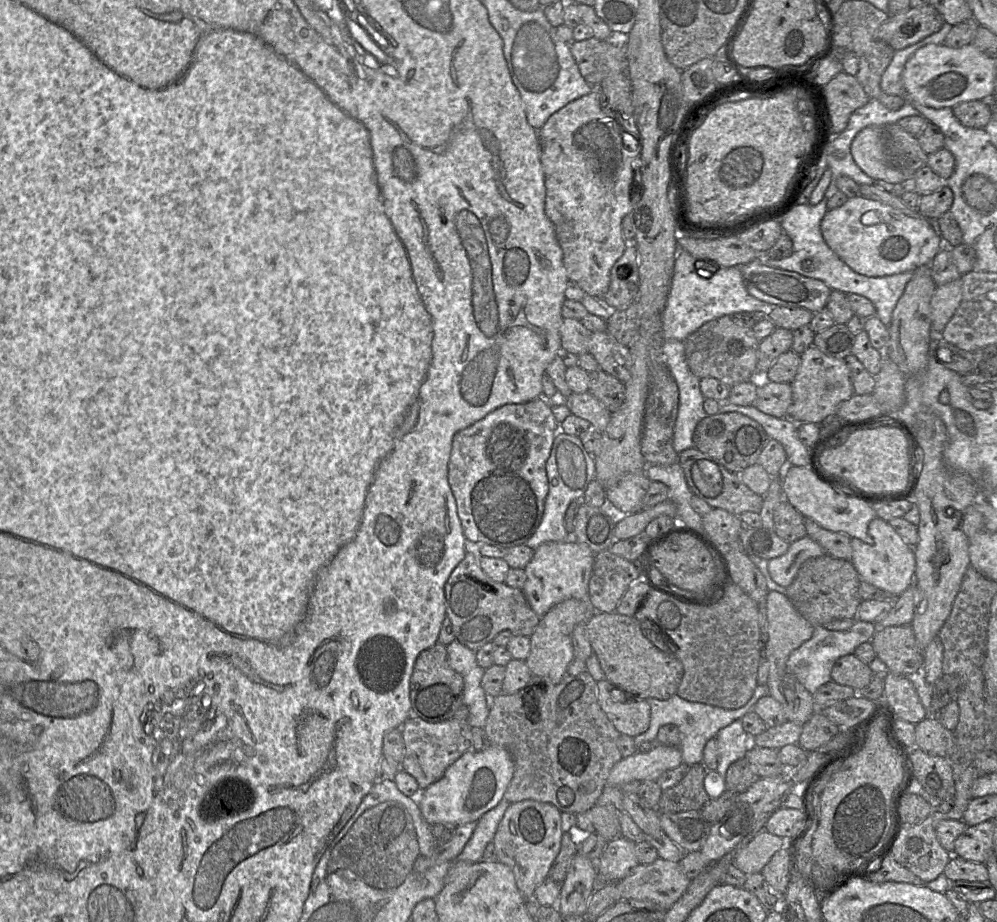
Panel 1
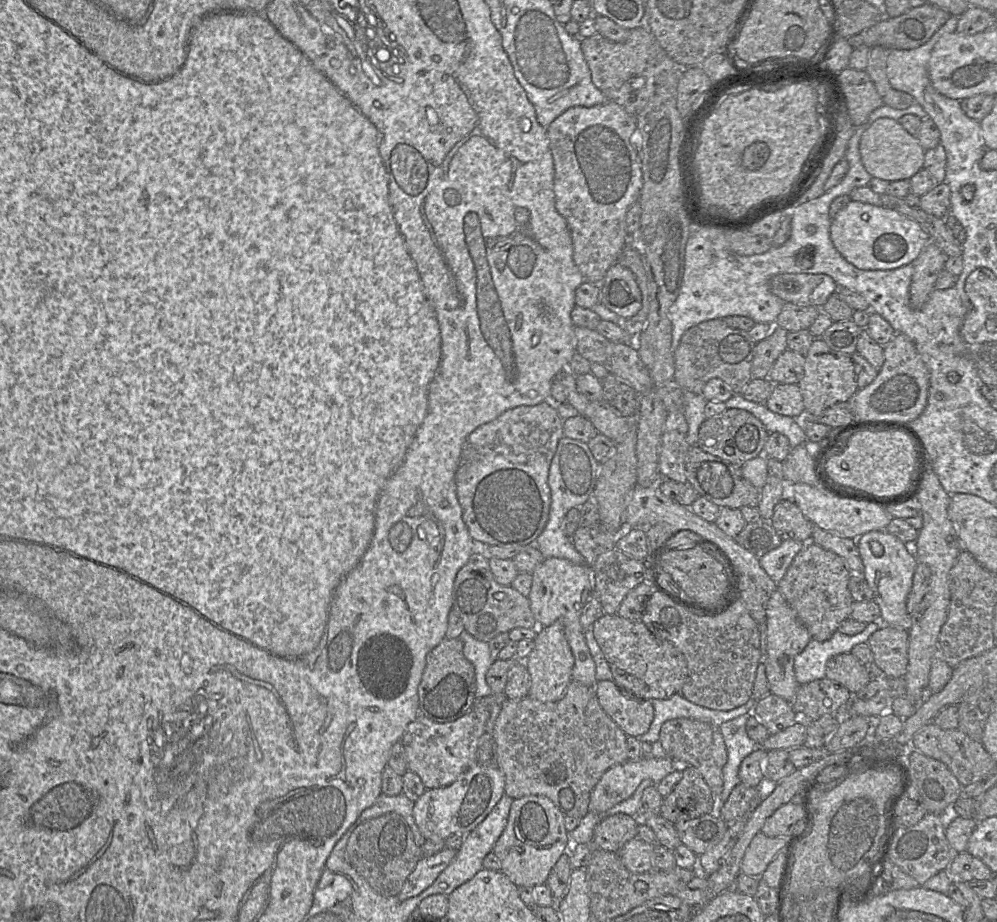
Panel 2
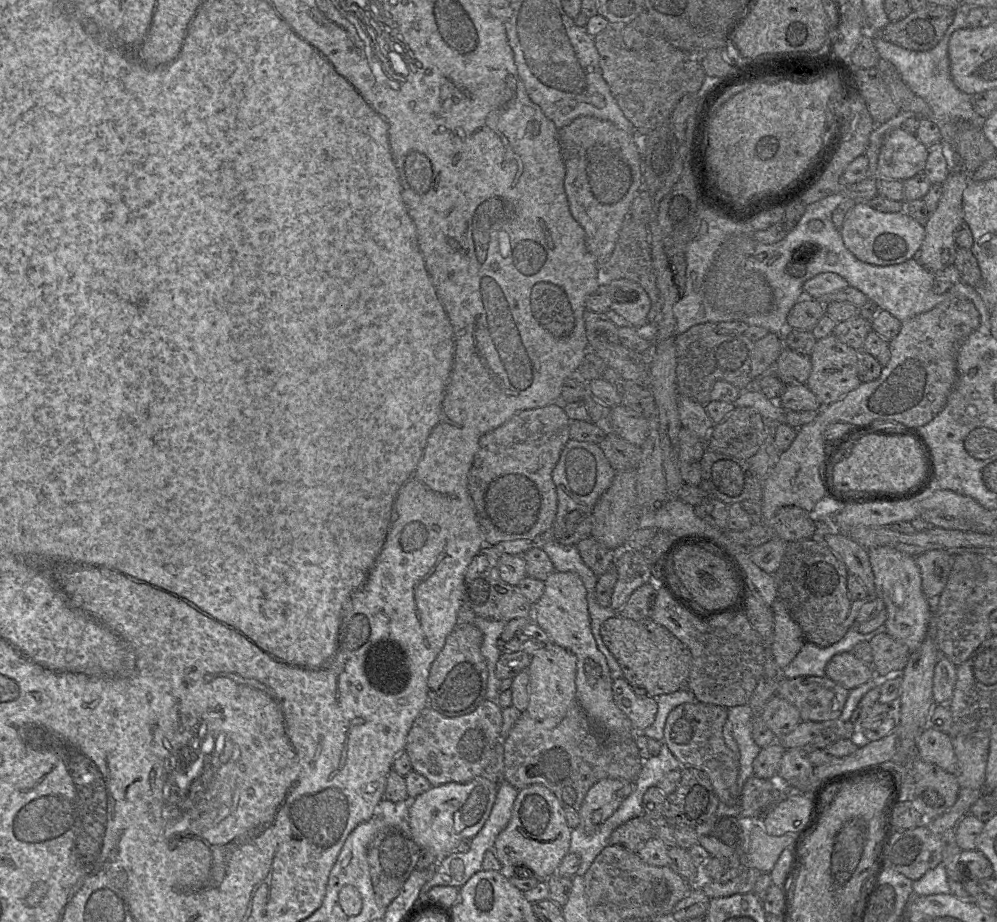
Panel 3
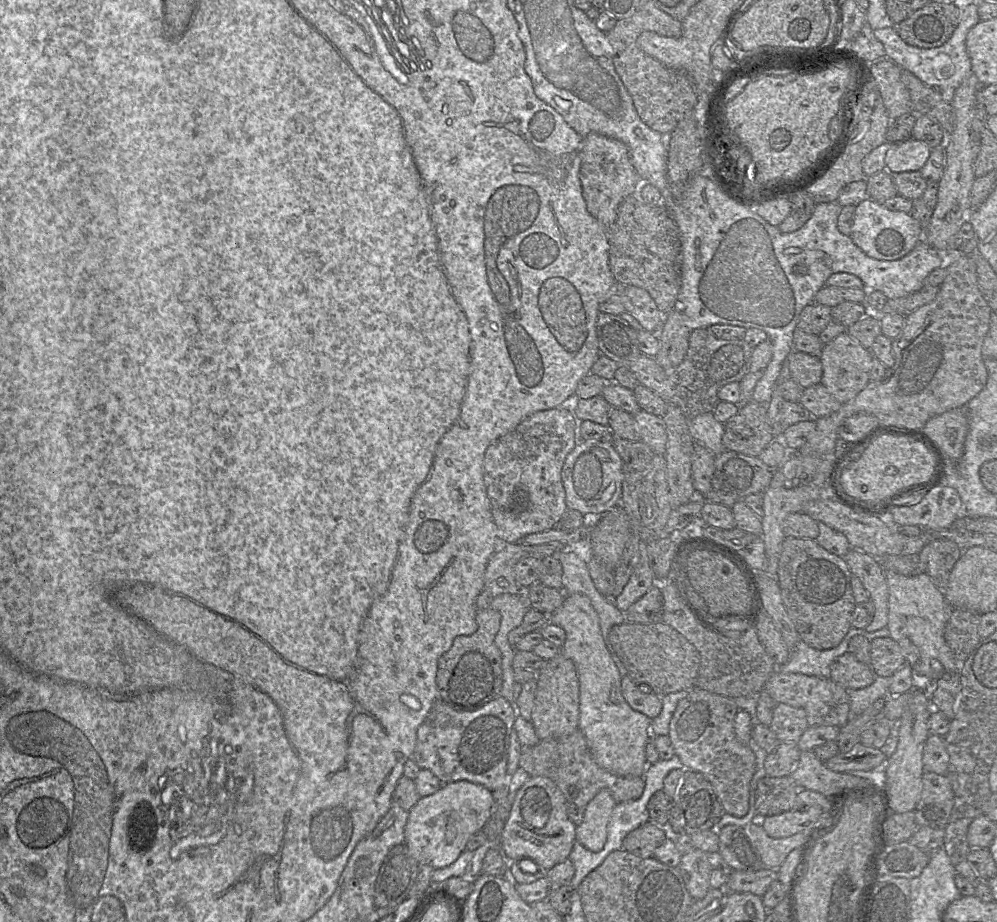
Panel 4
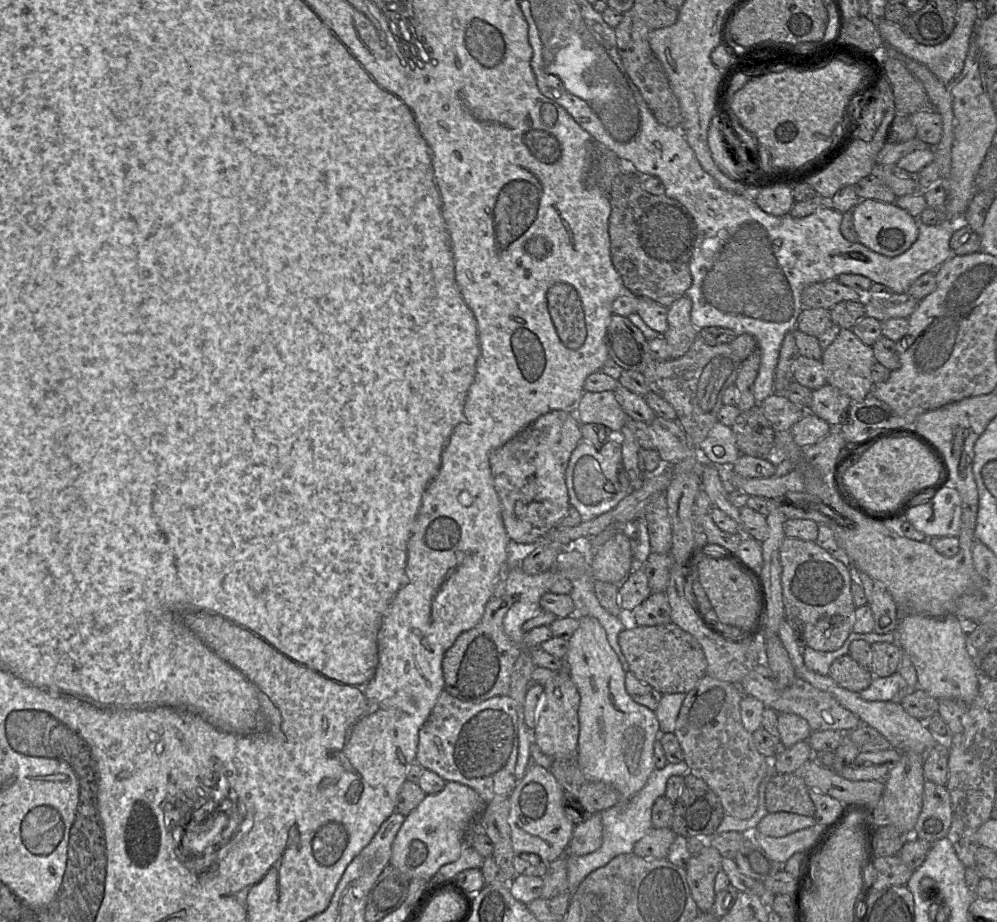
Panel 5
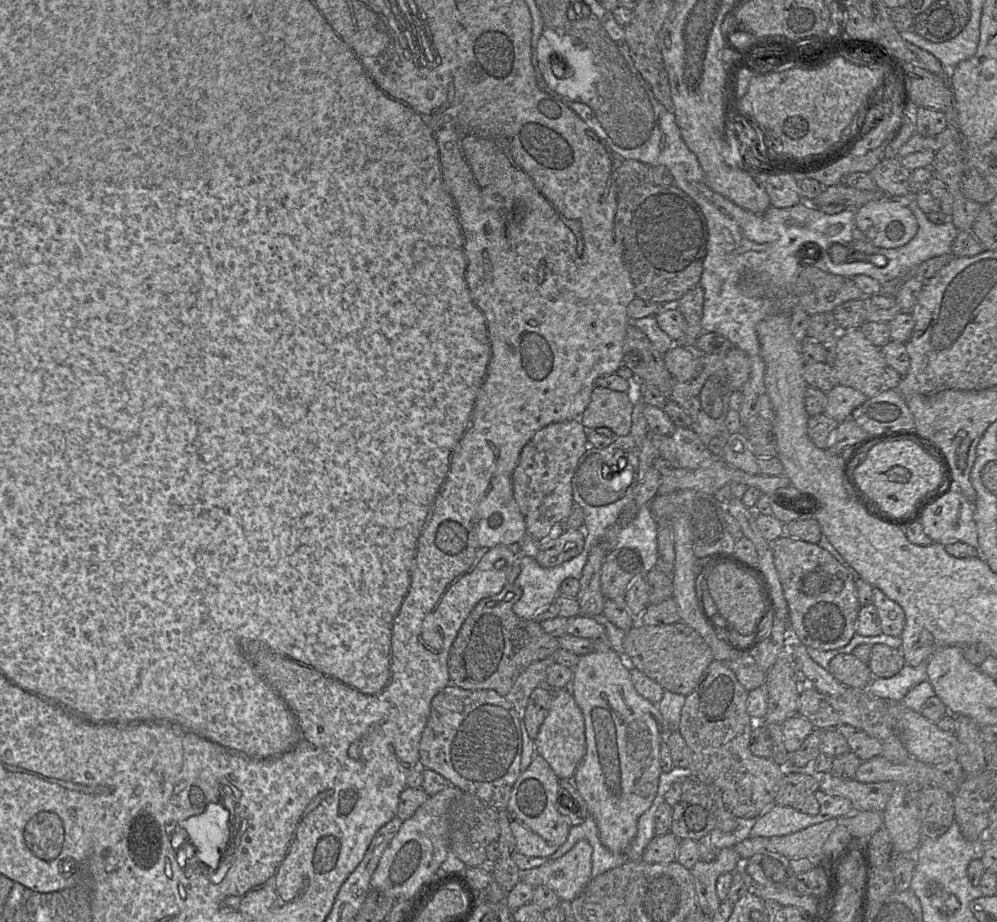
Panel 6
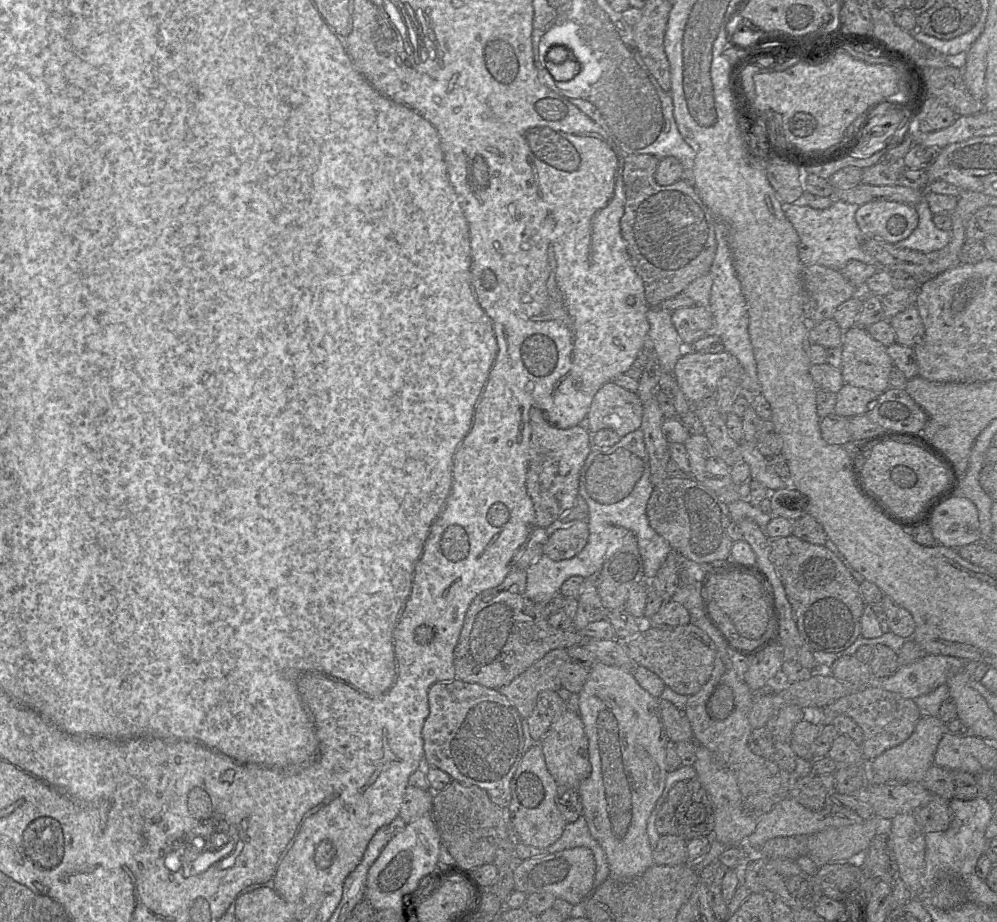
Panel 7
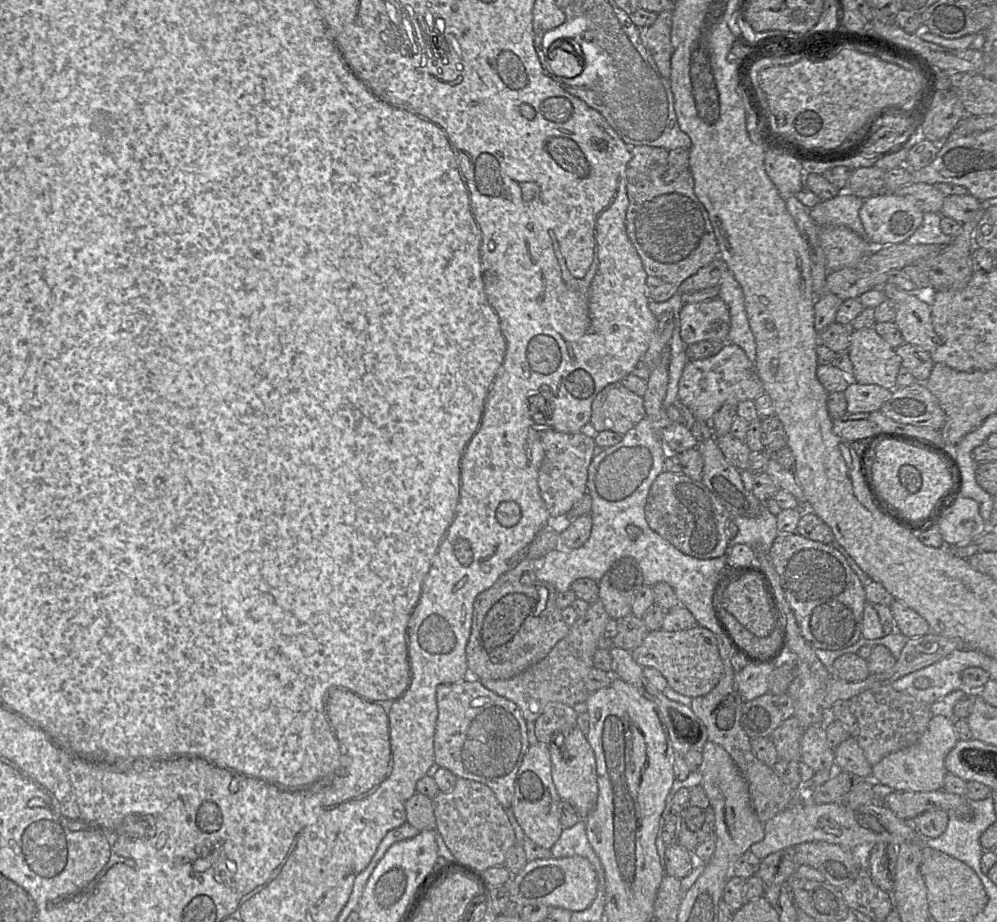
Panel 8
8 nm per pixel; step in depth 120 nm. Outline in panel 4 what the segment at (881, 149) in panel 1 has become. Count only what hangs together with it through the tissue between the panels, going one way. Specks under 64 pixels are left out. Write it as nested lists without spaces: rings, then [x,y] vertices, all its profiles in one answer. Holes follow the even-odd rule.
[[[914,138],[891,144],[885,155],[889,173],[920,171],[930,156],[930,147]]]

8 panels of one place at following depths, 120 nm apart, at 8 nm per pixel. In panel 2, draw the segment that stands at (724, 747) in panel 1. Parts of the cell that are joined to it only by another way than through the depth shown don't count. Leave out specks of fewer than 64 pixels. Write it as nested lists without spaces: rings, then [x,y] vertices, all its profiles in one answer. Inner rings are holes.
[[[748,714],[723,723],[719,730],[727,749],[727,762],[722,768],[723,787],[720,795],[715,796],[715,813],[720,815],[722,805],[728,799],[734,787],[740,784],[739,768],[748,755],[759,747],[747,734]]]

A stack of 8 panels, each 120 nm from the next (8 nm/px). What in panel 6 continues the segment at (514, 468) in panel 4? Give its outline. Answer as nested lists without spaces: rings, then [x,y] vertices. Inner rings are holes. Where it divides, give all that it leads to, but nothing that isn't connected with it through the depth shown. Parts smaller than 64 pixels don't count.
[[[576,420],[551,423],[538,430],[521,451],[519,462],[512,475],[513,495],[526,523],[529,536],[541,542],[552,527],[564,521],[574,505],[572,478],[580,457],[590,446],[587,440],[587,431],[583,424]]]

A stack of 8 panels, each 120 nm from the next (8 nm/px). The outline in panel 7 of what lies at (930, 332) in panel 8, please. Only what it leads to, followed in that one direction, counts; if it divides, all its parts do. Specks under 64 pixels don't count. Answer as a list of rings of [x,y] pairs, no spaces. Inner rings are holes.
[[[910,305],[889,321],[898,344],[913,348],[924,338],[925,329],[916,305]]]

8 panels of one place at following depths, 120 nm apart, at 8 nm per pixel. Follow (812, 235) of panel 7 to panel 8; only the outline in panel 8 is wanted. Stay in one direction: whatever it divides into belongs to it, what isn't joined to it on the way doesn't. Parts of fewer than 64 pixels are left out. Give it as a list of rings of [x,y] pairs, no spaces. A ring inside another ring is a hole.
[[[839,192],[809,209],[809,215],[819,227],[846,226],[862,238],[867,238],[859,217],[864,199],[849,192]]]

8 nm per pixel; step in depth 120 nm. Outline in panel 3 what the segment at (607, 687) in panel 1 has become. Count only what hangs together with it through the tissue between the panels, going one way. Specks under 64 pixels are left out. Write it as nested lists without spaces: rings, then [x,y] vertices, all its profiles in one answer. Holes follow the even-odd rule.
[[[624,678],[613,681],[612,691],[615,704],[630,719],[636,732],[653,724],[658,711],[655,698],[638,696]]]

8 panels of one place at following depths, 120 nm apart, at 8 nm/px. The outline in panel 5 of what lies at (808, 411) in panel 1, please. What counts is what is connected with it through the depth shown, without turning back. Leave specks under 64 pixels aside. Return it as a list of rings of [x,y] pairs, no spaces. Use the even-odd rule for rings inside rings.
[[[851,329],[840,330],[836,339],[823,350],[821,362],[827,384],[849,396],[853,402],[863,401],[872,394],[874,382],[871,378],[871,369],[876,362],[873,349],[864,344]]]

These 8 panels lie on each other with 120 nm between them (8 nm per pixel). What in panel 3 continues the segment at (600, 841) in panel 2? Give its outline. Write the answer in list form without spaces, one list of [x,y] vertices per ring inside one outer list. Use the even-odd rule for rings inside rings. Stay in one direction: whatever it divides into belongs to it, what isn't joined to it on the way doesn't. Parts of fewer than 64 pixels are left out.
[[[644,816],[630,819],[610,835],[609,845],[637,853],[647,841],[656,836],[656,823]]]

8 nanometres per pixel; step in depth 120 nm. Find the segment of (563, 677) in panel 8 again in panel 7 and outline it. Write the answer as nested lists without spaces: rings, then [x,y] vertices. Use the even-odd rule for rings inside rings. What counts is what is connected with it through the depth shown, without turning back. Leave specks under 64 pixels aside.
[[[598,574],[585,578],[581,594],[578,597],[578,610],[573,620],[573,628],[581,630],[588,624],[608,619],[611,610],[604,607],[598,592]],[[566,648],[554,649],[510,684],[498,690],[515,706],[521,718],[527,719],[535,708],[541,692],[557,692],[562,688],[562,669],[569,662],[571,660]]]

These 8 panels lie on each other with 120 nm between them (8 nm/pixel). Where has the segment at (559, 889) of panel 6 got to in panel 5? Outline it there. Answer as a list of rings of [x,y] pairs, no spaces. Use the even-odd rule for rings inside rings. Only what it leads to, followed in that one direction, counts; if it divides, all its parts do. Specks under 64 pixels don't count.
[[[600,813],[588,815],[586,820],[574,828],[574,832],[568,845],[569,856],[584,856],[598,850],[603,842],[603,825]]]

